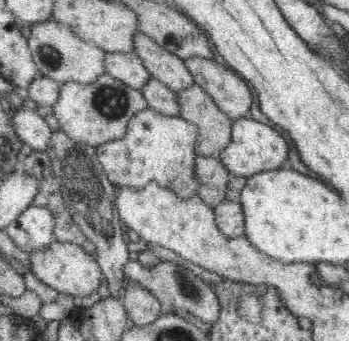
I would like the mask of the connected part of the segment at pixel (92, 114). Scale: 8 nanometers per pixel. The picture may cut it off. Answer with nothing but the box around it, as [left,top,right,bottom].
[48,71,148,148]

